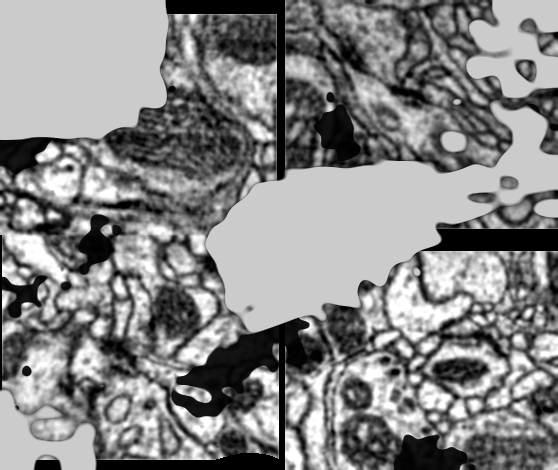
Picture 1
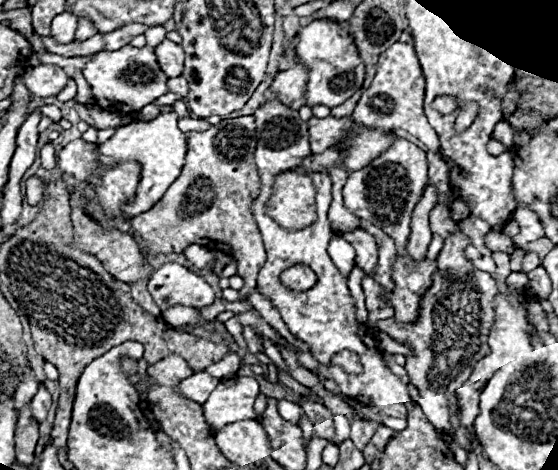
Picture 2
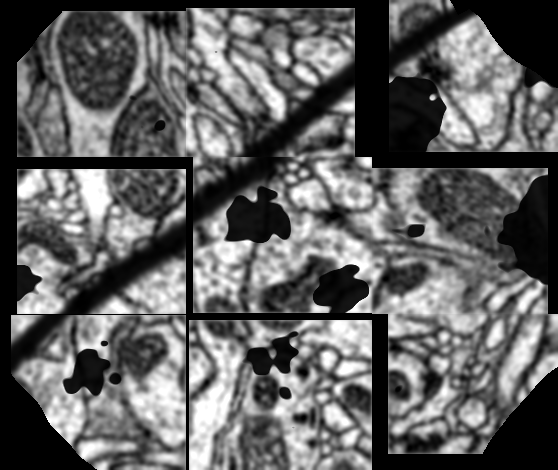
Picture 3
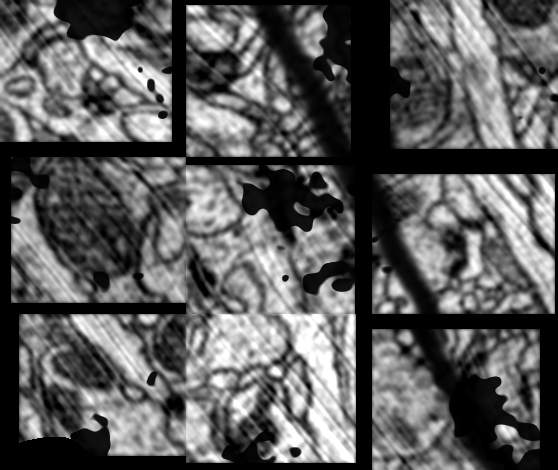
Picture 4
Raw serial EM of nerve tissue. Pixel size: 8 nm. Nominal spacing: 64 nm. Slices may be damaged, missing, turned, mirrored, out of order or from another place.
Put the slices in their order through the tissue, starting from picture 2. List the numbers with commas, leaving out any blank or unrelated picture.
2, 1, 3, 4

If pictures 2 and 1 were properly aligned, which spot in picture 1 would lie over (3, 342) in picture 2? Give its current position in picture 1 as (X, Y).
(219, 60)

